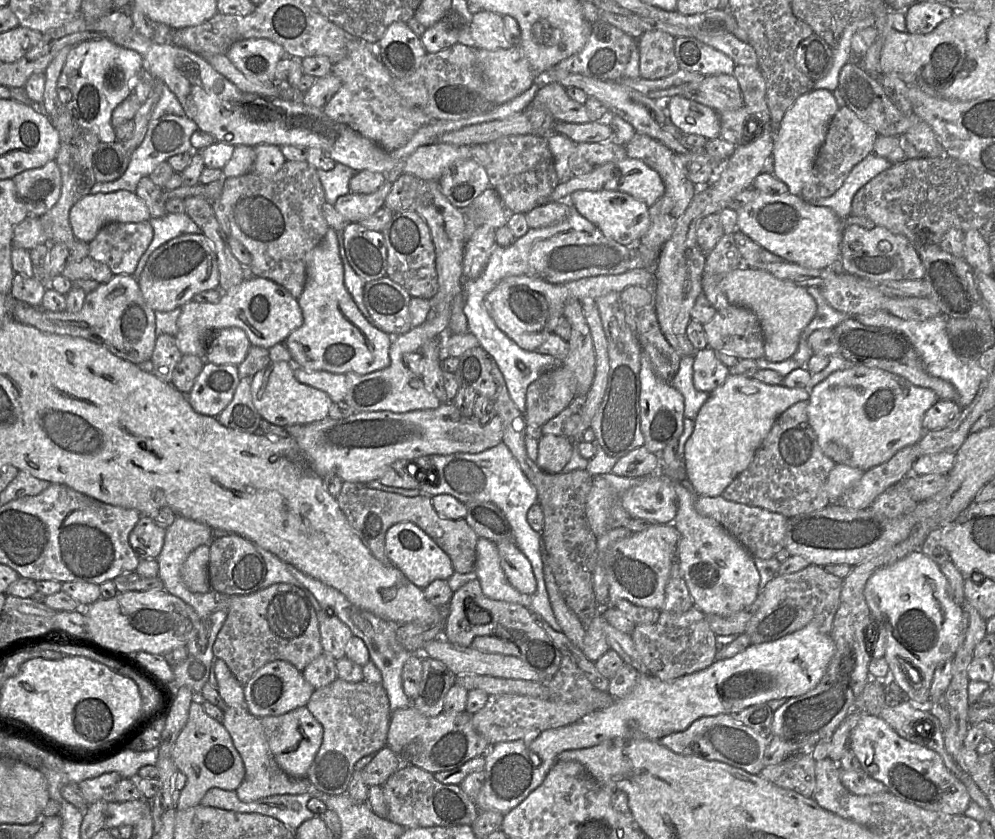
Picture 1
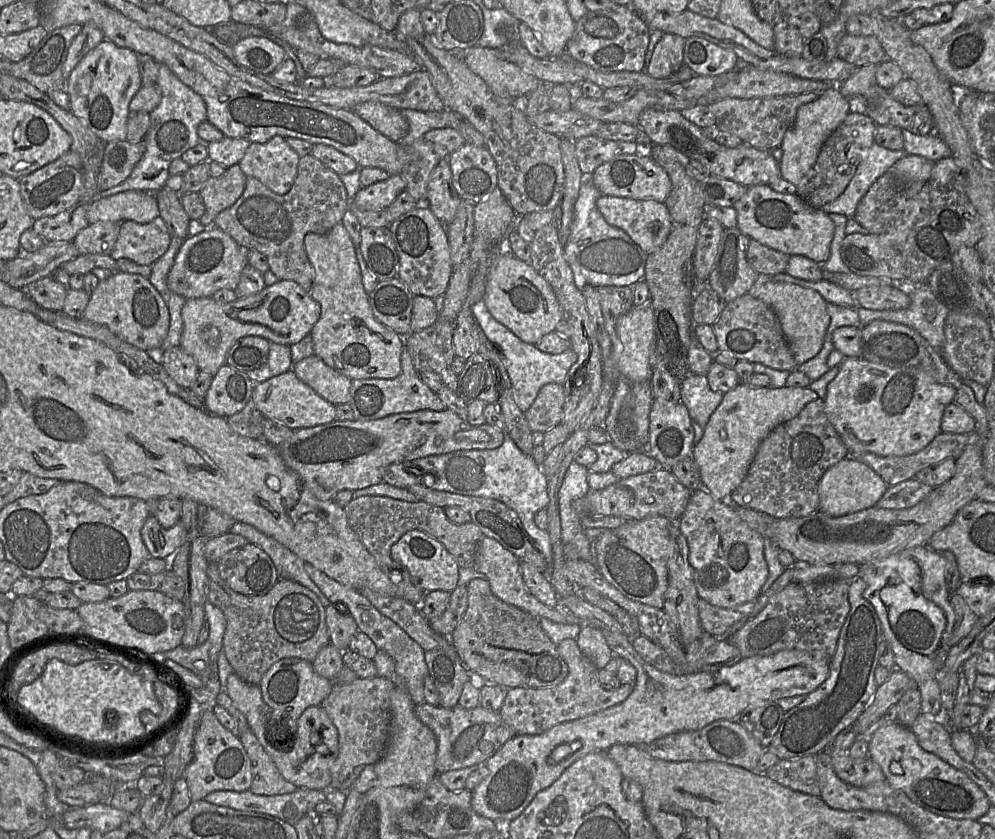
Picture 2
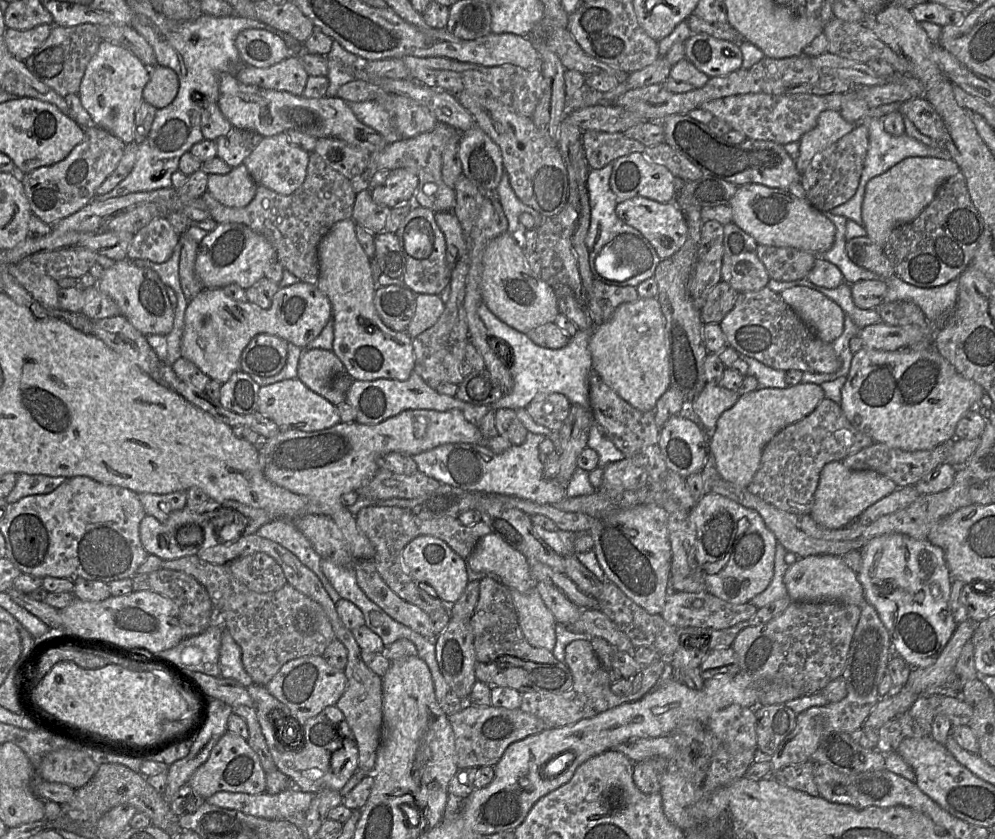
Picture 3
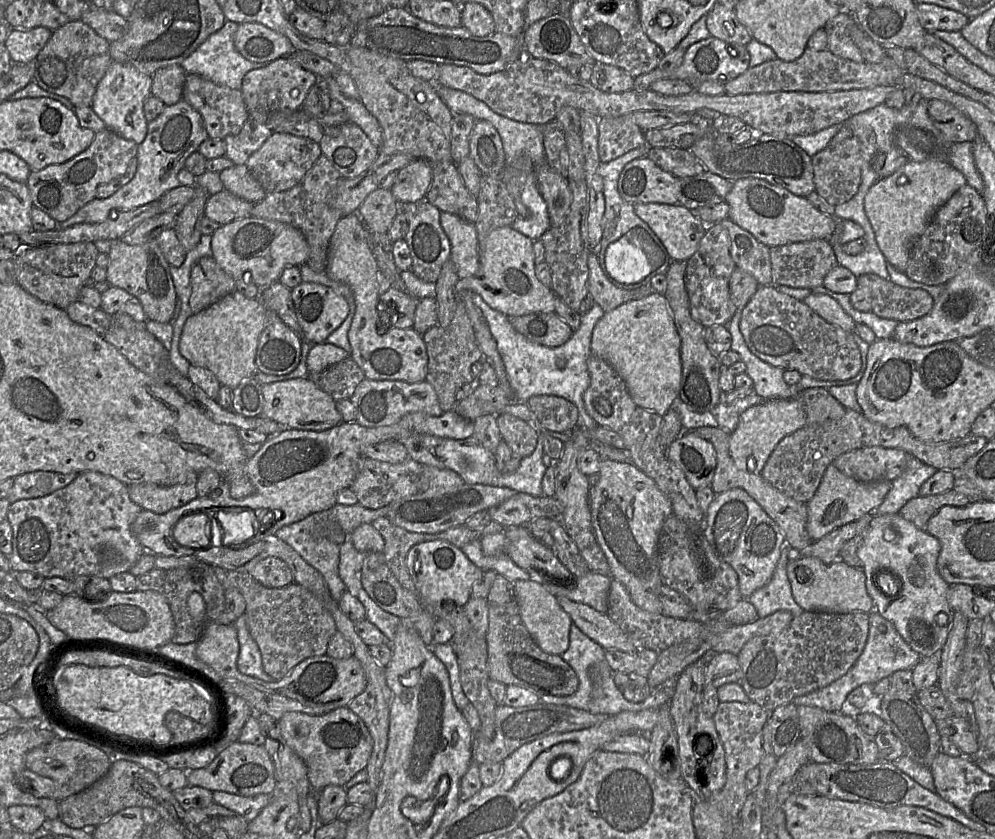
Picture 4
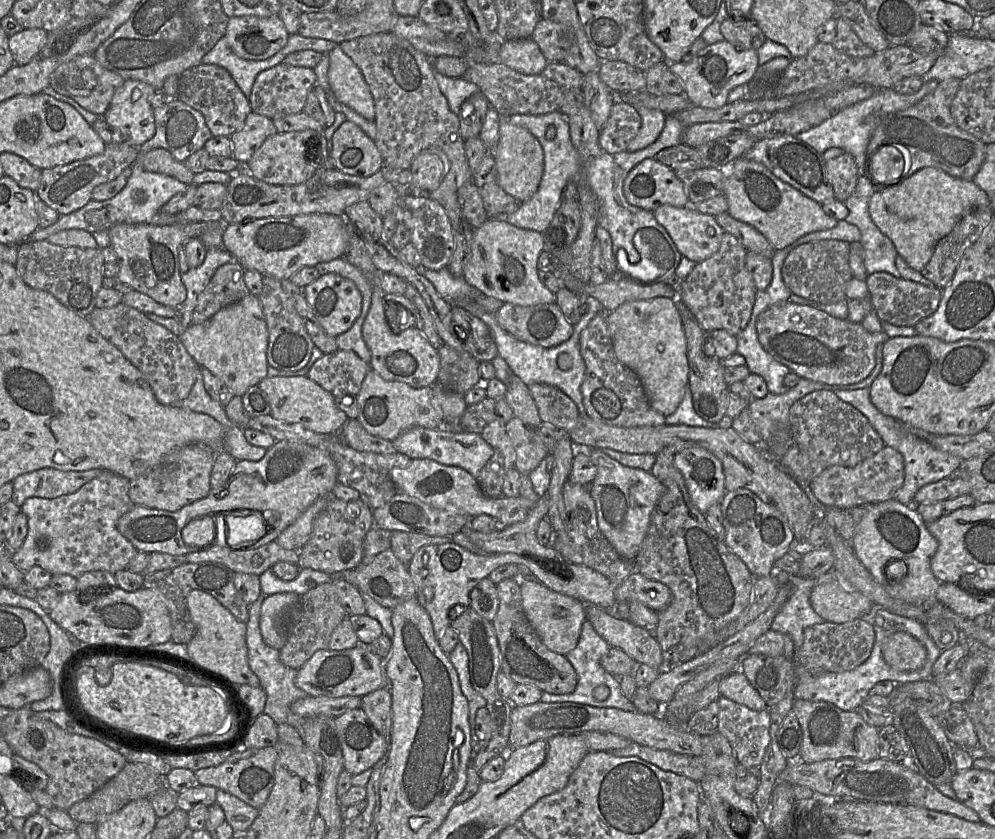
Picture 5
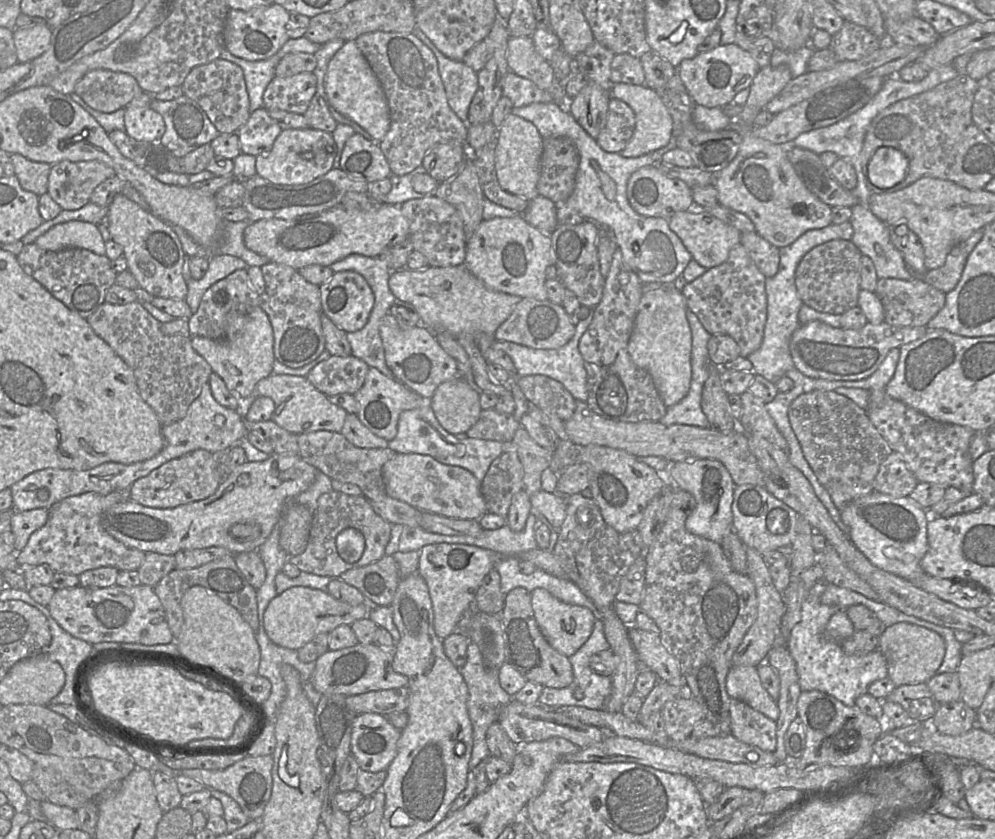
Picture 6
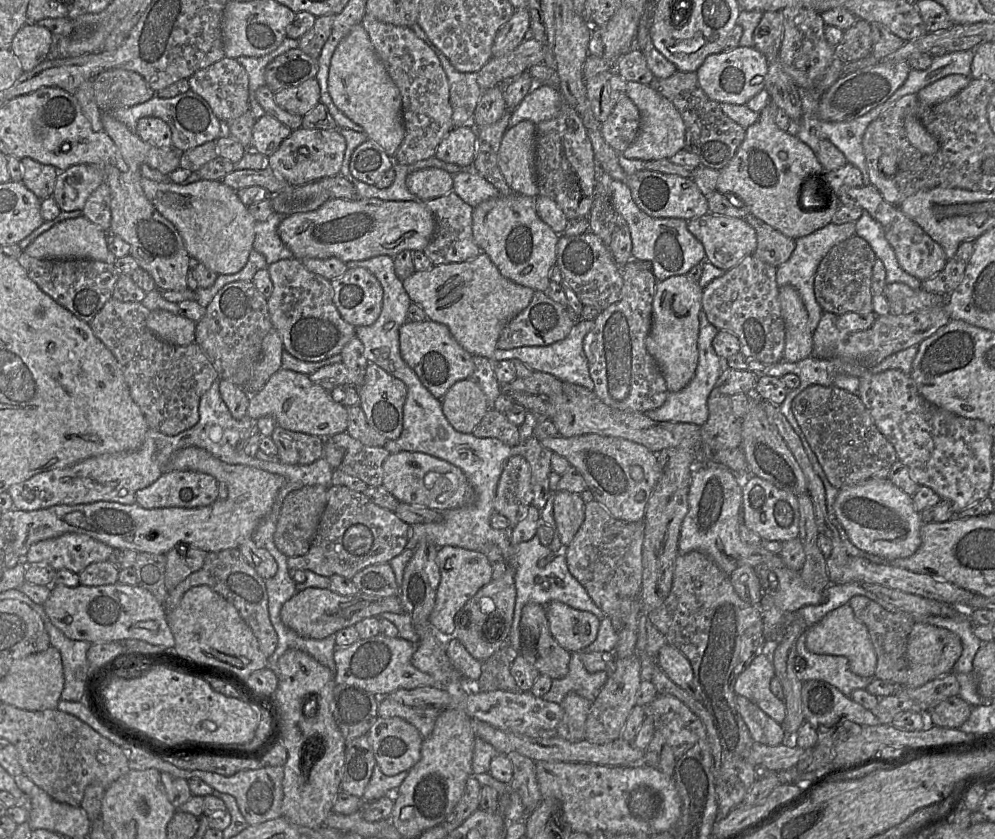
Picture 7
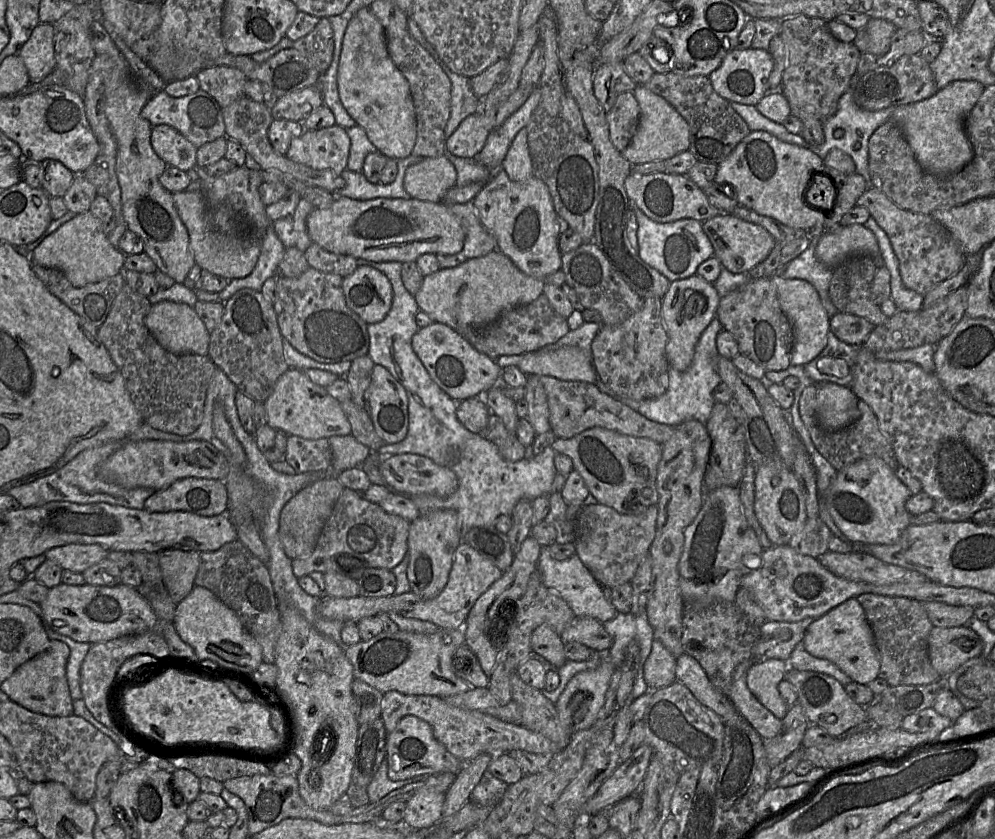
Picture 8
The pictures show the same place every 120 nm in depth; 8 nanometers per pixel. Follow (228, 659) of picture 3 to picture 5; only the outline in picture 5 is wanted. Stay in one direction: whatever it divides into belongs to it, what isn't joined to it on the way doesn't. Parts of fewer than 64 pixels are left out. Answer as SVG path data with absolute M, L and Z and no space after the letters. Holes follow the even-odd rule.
M260 594L258 599L249 606L249 619L246 622L246 645L248 649L248 664L251 670L259 678L261 687L267 694L266 704L263 710L263 714L270 716L274 722L279 724L289 724L291 726L297 726L297 723L303 718L310 717L296 717L290 706L298 699L305 698L308 694L298 688L295 684L295 679L298 673L298 669L290 668L284 665L279 657L279 650L274 649L263 641L260 631L260 612L261 606L266 595Z

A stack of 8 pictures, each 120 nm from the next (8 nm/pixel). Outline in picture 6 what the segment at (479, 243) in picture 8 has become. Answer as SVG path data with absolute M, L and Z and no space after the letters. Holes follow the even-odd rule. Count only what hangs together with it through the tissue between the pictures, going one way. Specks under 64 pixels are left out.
M425 195L423 198L410 199L401 204L393 204L393 205L399 205L401 213L403 214L403 216L407 219L407 221L409 223L408 239L410 240L410 242L413 246L413 249L417 252L420 252L426 258L428 266L449 267L449 266L457 266L457 265L463 264L463 262L465 260L465 254L466 254L466 236L464 233L462 218L461 218L459 212L457 211L457 209L453 205L451 205L450 203L446 202L443 199L440 199L440 198L432 196L432 195Z

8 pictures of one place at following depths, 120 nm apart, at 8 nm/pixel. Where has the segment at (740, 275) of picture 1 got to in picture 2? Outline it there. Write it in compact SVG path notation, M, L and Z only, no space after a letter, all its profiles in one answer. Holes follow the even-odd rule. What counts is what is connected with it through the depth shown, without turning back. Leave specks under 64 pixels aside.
M759 274L748 293L763 301L775 312L798 365L820 352L830 324L830 316L827 312L827 301L818 292L799 285L775 281L770 275Z

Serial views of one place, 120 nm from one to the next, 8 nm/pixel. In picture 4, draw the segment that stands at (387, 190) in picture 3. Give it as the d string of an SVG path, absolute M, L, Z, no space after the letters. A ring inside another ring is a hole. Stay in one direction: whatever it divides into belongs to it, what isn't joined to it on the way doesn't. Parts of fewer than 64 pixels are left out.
M416 158L400 170L390 188L399 204L424 200L432 181L432 168L423 158Z

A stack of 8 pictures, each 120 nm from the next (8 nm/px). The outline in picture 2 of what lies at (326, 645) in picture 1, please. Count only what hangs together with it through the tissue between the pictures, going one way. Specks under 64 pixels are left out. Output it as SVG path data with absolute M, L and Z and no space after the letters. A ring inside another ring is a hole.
M344 603L330 604L325 607L325 620L330 636L330 644L344 652L358 632L354 618Z

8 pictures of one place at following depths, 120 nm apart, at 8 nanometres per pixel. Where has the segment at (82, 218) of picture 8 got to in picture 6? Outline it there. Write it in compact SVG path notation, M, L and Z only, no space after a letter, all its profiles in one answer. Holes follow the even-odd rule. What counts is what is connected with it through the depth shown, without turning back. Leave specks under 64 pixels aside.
M84 221L60 223L39 236L34 243L47 251L80 248L98 255L105 255L105 241L97 225Z

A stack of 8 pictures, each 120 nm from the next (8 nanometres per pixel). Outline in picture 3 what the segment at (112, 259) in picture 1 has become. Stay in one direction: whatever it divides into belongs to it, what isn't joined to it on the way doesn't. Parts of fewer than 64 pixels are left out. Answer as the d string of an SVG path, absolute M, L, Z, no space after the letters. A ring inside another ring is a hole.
M166 216L158 217L134 234L128 247L127 258L154 263L165 262L171 257L178 242L179 235Z

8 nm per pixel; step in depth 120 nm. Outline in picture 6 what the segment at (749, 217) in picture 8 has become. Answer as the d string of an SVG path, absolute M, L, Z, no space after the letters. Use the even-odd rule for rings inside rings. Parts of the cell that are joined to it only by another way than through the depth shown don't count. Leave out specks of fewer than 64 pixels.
M756 231L742 233L741 244L766 278L777 273L780 262L779 248L766 241Z

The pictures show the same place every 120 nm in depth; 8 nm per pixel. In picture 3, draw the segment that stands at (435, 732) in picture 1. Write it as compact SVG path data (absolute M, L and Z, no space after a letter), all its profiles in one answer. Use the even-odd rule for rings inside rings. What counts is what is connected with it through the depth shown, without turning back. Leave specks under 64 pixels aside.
M465 703L461 711L448 715L448 718L455 735L459 768L494 766L510 744L548 729L541 719L519 708L506 709Z

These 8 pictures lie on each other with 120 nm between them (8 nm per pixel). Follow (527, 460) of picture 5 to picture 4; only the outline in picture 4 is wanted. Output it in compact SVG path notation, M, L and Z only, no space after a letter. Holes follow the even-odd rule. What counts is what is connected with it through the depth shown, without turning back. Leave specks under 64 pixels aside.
M501 414L496 419L501 437L508 444L512 455L524 458L533 453L539 432L511 414Z

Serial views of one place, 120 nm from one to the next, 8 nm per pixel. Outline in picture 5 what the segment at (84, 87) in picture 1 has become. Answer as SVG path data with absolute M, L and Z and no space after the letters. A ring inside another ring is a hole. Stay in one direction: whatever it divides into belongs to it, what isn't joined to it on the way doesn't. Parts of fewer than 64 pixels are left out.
M125 80L103 114L104 119L122 133L124 140L136 148L155 134L154 109L150 104L155 91L145 82Z

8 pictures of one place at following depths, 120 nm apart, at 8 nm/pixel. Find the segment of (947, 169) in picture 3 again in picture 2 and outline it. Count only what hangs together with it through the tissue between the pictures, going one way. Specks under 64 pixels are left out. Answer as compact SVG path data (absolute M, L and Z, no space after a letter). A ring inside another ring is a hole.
M906 155L890 169L902 187L923 185L931 175L934 161L917 155Z

